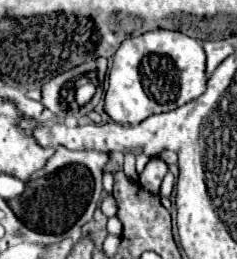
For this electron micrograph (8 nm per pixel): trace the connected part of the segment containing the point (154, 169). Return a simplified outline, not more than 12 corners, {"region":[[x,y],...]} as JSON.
{"region":[[151,157],[139,175],[139,185],[159,193],[167,173],[161,157]]}

